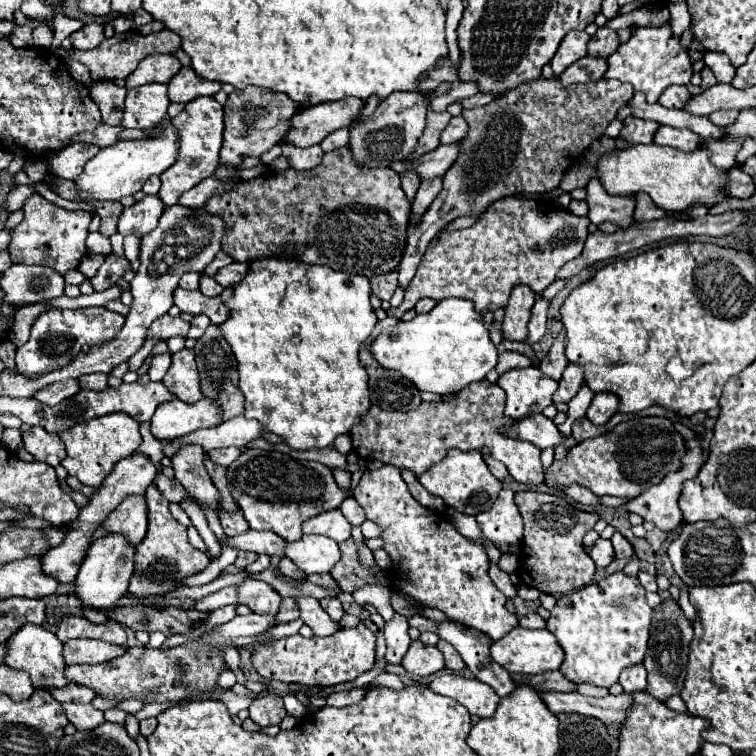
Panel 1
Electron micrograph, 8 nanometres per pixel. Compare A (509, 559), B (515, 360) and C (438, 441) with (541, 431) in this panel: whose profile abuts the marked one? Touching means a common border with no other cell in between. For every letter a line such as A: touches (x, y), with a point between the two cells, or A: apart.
A: apart
B: apart
C: touches (519, 438)

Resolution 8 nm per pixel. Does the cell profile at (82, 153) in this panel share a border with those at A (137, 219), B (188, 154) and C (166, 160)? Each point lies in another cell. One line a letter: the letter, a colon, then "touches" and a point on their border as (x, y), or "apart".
A: apart
B: apart
C: touches (86, 162)

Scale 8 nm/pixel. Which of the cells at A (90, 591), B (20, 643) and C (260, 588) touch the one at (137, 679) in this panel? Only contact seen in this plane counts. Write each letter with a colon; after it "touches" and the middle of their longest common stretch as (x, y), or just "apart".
A: apart
B: touches (64, 675)
C: touches (263, 614)

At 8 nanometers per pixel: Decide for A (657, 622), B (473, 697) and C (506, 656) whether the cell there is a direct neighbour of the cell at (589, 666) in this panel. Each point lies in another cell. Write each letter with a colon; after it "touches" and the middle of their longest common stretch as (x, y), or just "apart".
A: touches (649, 635)
B: apart
C: touches (558, 644)

